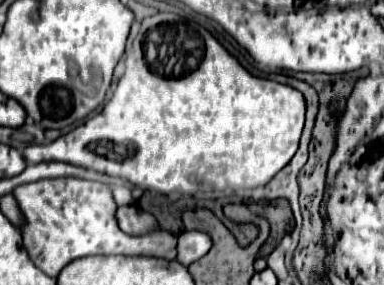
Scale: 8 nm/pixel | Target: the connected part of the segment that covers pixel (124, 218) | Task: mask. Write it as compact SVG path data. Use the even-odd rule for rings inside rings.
M118 207L116 209L116 221L118 227L128 235L144 235L154 229L156 219L142 211L140 207Z

